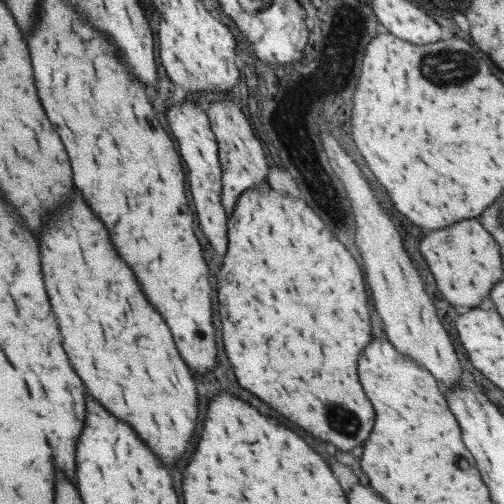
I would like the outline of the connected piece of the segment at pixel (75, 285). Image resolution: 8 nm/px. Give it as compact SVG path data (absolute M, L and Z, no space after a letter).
M74 192L72 198L74 200L66 210L56 212L46 222L40 240L41 271L44 272L45 289L58 320L63 348L76 374L84 380L87 392L94 394L94 398L122 422L130 424L144 444L156 452L164 466L174 466L186 454L198 424L196 382L182 362L162 316L146 302L132 270L118 258L104 224L92 214L78 192Z

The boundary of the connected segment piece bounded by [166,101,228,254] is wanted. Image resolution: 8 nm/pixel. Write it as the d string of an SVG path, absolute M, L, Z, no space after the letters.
M184 102L178 106L172 106L168 110L168 122L171 126L174 138L178 142L178 152L182 156L182 163L188 168L188 184L190 184L190 194L194 200L194 210L200 220L200 226L204 234L208 236L212 248L220 254L226 254L226 222L228 216L224 212L221 203L222 194L222 167L220 164L219 148L215 134L212 132L209 118L206 112L198 106L198 103Z

